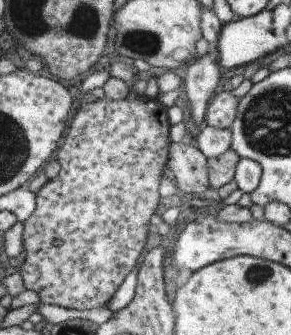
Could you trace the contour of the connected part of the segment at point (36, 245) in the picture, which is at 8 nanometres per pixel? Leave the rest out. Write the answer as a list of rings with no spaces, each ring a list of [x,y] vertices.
[[[141,96],[134,100],[112,101],[107,97],[98,99],[95,102],[85,104],[72,119],[71,128],[68,129],[67,136],[64,139],[62,147],[56,153],[61,169],[58,175],[49,179],[36,193],[36,209],[35,212],[23,223],[23,249],[26,257],[21,265],[19,273],[22,275],[25,288],[35,291],[39,294],[41,302],[45,305],[59,305],[65,308],[76,308],[81,310],[93,310],[97,306],[105,306],[113,294],[117,292],[117,288],[125,282],[125,278],[131,274],[131,270],[137,266],[139,258],[143,258],[143,250],[145,250],[145,242],[149,231],[154,230],[149,224],[151,216],[159,212],[159,202],[161,202],[161,184],[163,175],[169,169],[170,144],[169,132],[171,132],[171,124],[167,118],[167,108],[163,106],[162,99],[153,100]]]

